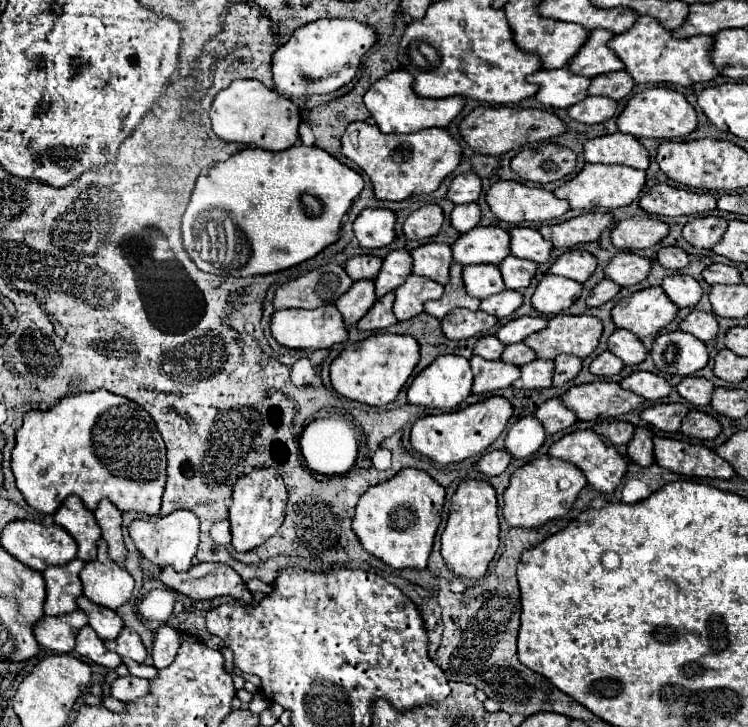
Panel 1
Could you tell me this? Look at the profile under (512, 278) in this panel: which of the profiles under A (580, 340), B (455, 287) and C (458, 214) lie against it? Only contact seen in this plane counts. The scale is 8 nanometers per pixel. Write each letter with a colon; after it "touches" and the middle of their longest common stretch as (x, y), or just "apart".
A: apart
B: apart
C: apart

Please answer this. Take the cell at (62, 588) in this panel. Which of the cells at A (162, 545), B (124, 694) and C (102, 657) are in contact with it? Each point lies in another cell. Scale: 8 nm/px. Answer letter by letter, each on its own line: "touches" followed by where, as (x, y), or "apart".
A: apart
B: apart
C: apart

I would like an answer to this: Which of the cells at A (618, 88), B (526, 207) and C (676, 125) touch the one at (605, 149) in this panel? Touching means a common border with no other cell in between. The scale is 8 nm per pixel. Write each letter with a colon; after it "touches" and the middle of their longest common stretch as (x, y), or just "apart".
A: apart
B: apart
C: touches (628, 133)

